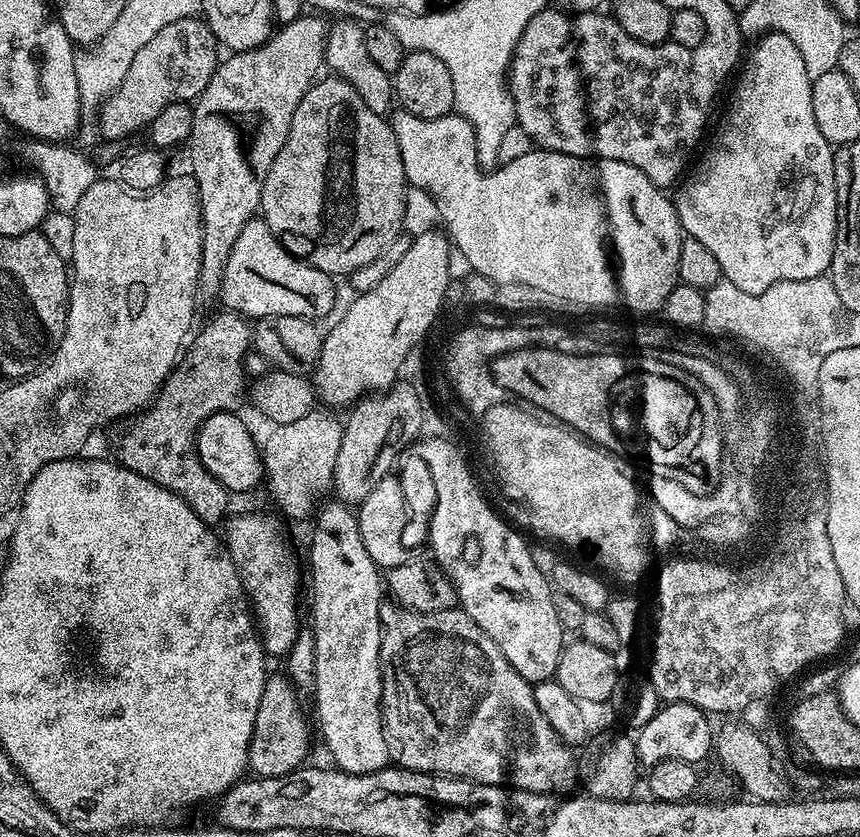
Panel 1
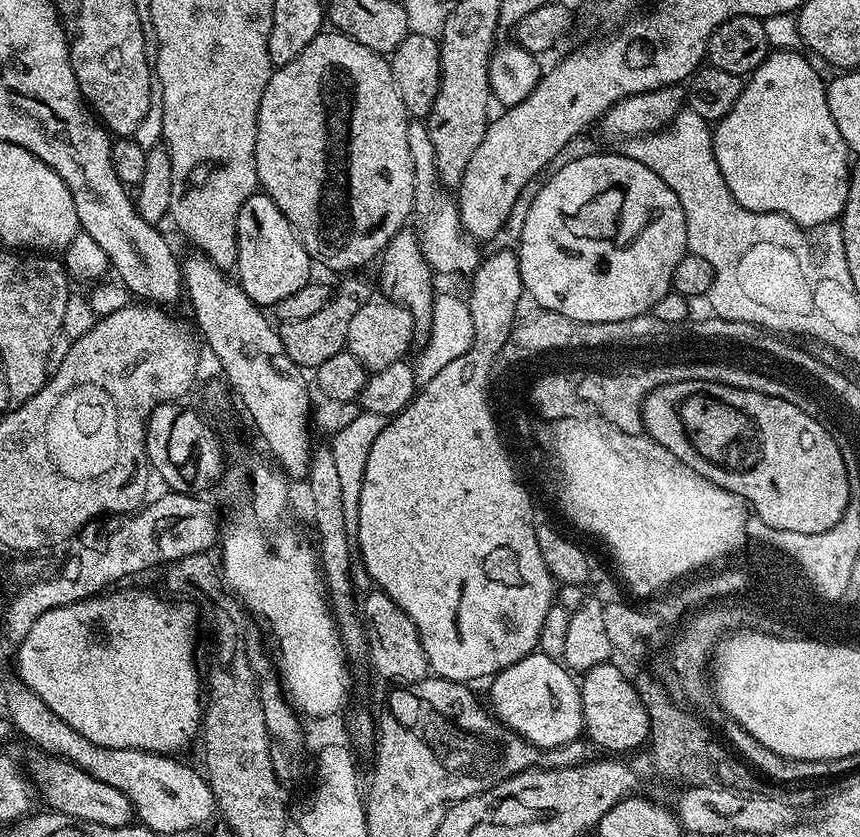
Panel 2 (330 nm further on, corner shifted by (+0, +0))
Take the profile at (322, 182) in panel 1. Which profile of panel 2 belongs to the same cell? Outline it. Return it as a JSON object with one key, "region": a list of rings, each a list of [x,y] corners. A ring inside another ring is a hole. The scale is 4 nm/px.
{"region":[[[322,30],[290,62],[279,65],[273,71],[272,77],[266,82],[266,90],[262,94],[262,102],[258,106],[258,130],[256,131],[256,178],[263,195],[268,196],[278,210],[290,222],[297,236],[304,243],[304,249],[317,265],[325,264],[340,274],[348,274],[351,268],[360,268],[377,259],[383,253],[384,247],[395,238],[405,227],[408,215],[413,215],[416,207],[414,190],[414,162],[410,162],[410,146],[406,142],[406,130],[410,117],[404,109],[402,98],[396,89],[392,77],[392,65],[381,53],[362,46],[362,42],[354,42],[346,34],[335,30]]]}

